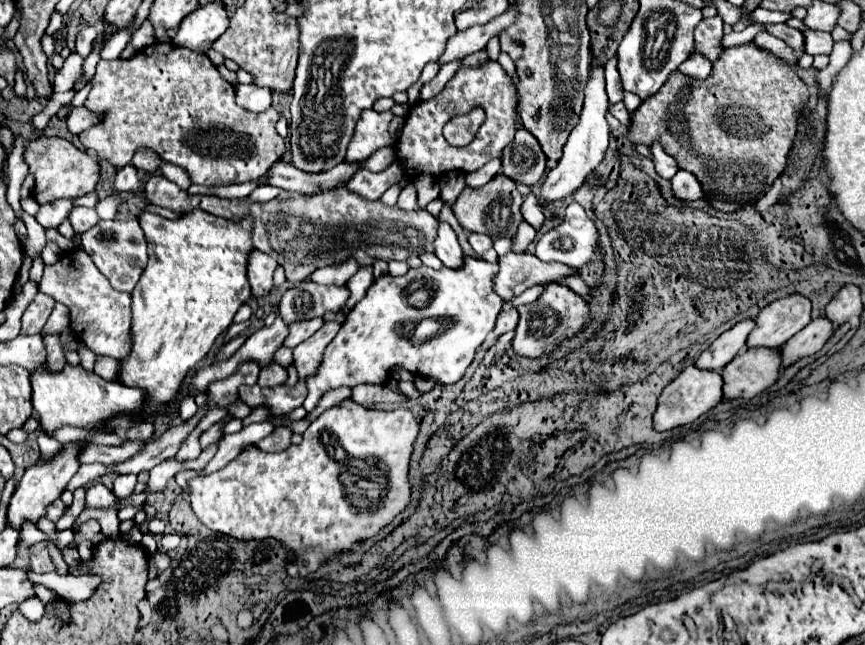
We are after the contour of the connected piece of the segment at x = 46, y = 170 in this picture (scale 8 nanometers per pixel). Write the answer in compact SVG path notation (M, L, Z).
M39 137L35 141L29 141L25 149L25 161L29 165L29 171L35 175L33 197L37 199L39 205L51 203L61 197L65 199L81 197L95 189L99 177L99 163L95 161L95 157L77 149L71 141L63 137Z

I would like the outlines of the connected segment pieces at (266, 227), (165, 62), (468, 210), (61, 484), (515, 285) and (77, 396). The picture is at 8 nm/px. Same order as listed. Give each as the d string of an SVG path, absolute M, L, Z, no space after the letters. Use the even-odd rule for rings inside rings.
M151 175L149 181L145 183L145 195L149 203L165 207L177 215L191 213L193 209L203 209L207 213L231 221L239 221L251 215L253 217L251 241L255 249L265 251L279 265L283 265L287 281L291 283L301 283L309 279L317 267L333 265L335 261L347 261L347 257L351 255L357 257L361 267L365 267L375 259L405 261L411 255L433 251L431 239L435 237L437 217L429 215L425 209L401 211L399 207L387 207L381 201L365 201L355 193L347 191L345 185L337 191L327 191L315 197L249 203L245 199L189 195L163 175Z
M153 43L127 61L99 61L85 107L103 113L105 119L83 131L81 143L117 169L127 165L135 149L143 145L183 167L191 183L213 185L213 161L225 159L225 145L231 145L231 183L245 183L265 175L285 153L285 141L275 129L279 111L273 107L263 113L241 109L235 103L233 85L219 77L211 59L175 43ZM213 137L223 139L219 147L209 145Z
M499 173L483 187L465 187L453 205L453 215L467 231L485 233L491 239L513 237L517 233L517 225L523 219L519 211L521 203L523 203L523 195L517 191L515 181L511 181L511 177L507 177L505 173Z
M89 439L65 443L55 457L51 457L51 459L39 459L35 465L31 465L25 471L25 475L19 481L19 485L17 485L17 489L15 489L13 497L11 497L11 503L9 503L7 521L9 521L11 527L19 529L25 519L29 519L29 521L35 523L39 517L45 515L45 507L49 503L53 503L65 491L69 479L77 473L77 469L79 469L79 455L83 451L83 445L89 445Z
M507 253L499 257L499 271L493 277L493 289L503 303L509 305L509 301L521 295L527 287L559 281L571 273L575 271L563 263L543 263L531 253Z
M41 365L31 371L31 387L33 409L39 413L41 427L47 433L53 433L61 425L73 425L79 429L99 427L115 413L139 409L139 401L143 401L143 393L139 393L139 389L121 385L117 381L107 381L95 373L85 371L81 365L65 365L61 371L49 371L47 365Z

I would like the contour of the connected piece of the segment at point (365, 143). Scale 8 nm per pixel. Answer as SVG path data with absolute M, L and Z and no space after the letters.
M363 111L361 119L357 121L355 127L355 135L347 147L347 161L363 161L367 159L373 151L377 151L379 147L387 147L393 143L387 125L391 121L393 113L391 111Z

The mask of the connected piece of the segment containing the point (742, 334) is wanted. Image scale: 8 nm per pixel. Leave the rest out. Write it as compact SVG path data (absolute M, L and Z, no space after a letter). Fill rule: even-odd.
M743 319L739 323L735 323L729 331L721 333L697 359L697 365L701 369L715 369L721 371L731 357L735 357L735 353L739 353L745 347L745 341L749 337L749 333L753 331L755 321L753 319Z

